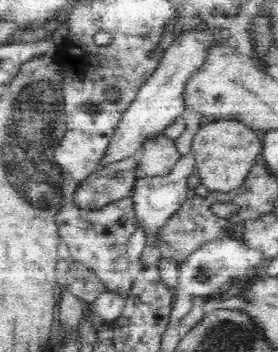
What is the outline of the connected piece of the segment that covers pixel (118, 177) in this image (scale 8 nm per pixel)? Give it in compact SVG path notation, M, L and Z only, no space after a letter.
M134 155L101 166L87 180L79 182L73 203L91 211L130 197L138 179L136 168Z

